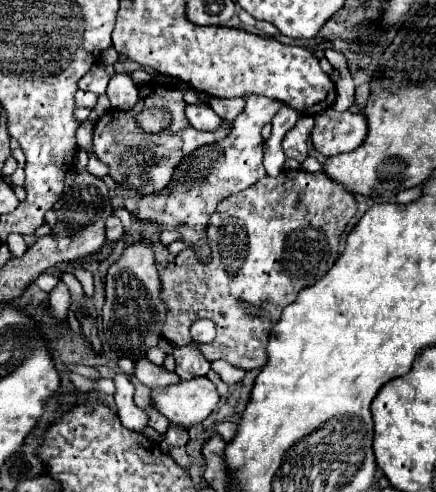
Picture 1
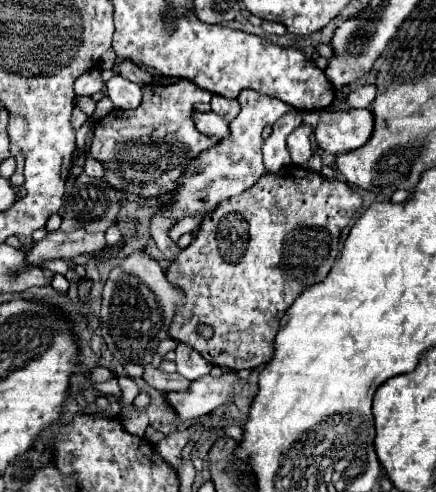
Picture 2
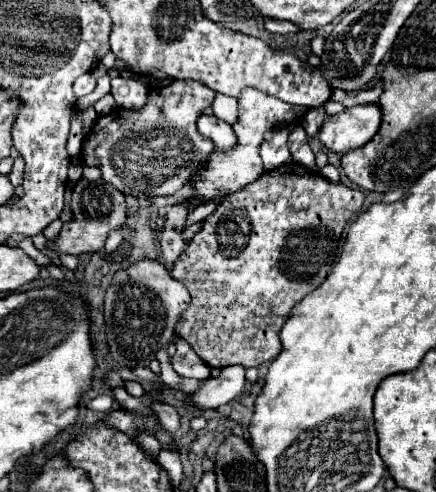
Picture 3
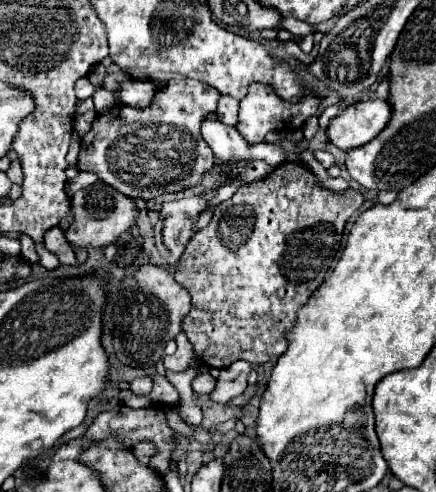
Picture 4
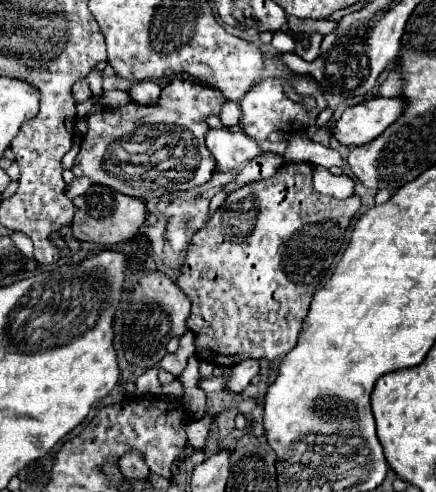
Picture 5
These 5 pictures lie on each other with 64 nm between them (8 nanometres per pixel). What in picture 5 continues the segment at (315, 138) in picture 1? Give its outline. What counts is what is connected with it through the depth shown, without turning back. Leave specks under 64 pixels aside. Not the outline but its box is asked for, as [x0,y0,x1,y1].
[332,98,404,144]

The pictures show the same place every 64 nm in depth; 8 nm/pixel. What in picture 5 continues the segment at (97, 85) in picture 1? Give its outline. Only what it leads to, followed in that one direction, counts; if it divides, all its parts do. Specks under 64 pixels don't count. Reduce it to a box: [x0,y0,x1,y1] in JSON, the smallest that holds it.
[74,80,90,102]

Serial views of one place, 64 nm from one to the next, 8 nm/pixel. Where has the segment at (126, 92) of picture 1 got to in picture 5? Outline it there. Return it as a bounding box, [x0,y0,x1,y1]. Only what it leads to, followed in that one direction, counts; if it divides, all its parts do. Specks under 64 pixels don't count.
[128,82,160,104]

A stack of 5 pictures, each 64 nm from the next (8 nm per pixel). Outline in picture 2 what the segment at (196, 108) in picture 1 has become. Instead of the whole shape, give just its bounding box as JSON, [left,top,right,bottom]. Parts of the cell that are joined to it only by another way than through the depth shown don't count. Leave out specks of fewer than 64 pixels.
[192,110,228,140]

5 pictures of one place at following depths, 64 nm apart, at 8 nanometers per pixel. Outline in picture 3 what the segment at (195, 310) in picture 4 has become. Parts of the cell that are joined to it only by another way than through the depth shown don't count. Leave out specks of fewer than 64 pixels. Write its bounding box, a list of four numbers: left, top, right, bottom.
[170,162,364,368]

